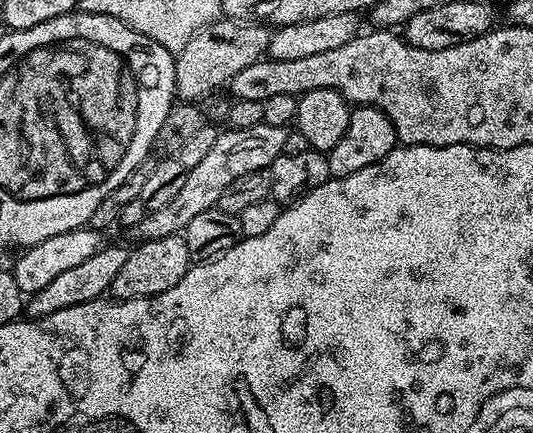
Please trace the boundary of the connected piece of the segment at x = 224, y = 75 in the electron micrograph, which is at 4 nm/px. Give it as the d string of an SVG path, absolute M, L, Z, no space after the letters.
M227 18L213 20L198 30L198 34L194 34L194 38L190 38L190 42L186 42L180 52L175 53L177 97L184 102L203 101L203 96L231 82L238 70L261 59L268 51L271 38L272 32L260 22L241 22Z

